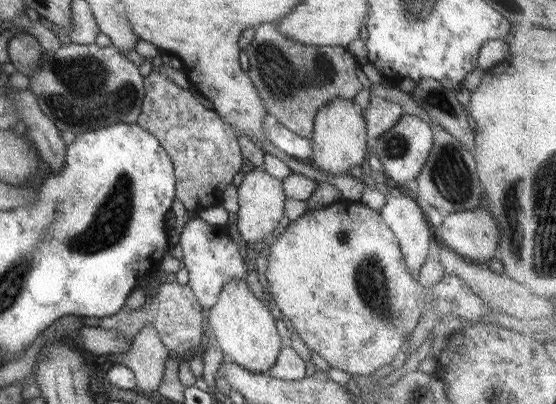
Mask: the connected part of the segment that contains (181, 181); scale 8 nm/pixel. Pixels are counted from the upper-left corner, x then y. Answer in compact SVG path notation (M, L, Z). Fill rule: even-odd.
M154 70L144 76L143 86L145 94L137 124L149 131L170 157L176 177L175 197L182 201L188 211L220 206L226 187L232 184L234 176L242 169L243 154L238 143L238 131L226 124L216 112L202 106L189 90L178 87L167 75L159 71Z

